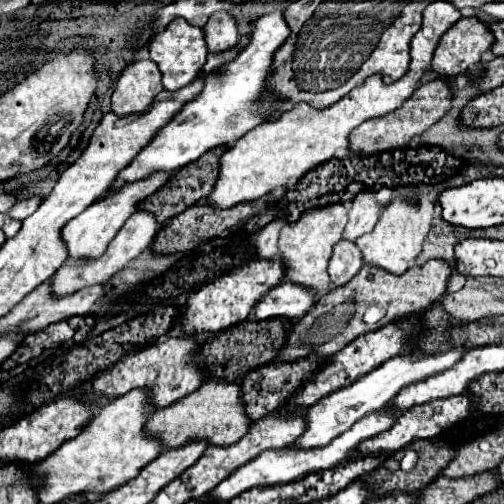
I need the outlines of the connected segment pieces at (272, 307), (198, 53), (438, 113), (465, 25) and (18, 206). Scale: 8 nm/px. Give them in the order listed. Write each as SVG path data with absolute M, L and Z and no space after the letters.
M282 282L266 292L266 298L260 298L254 306L254 316L258 320L268 318L302 318L316 302L316 296L302 286Z
M178 18L174 20L166 30L158 32L152 42L150 42L150 60L154 60L162 72L162 84L164 90L180 90L184 86L188 86L190 82L194 82L208 58L208 48L204 42L204 32L192 24L188 24L186 20Z
M434 78L428 82L422 82L416 92L394 112L366 120L362 126L358 126L354 132L350 132L350 152L354 154L374 154L374 152L384 152L392 148L402 148L408 146L412 138L420 136L424 130L428 130L432 124L436 124L448 110L450 110L450 100L452 92L450 86L446 84L446 78Z
M460 18L446 34L434 52L430 68L438 76L458 76L480 62L482 52L494 44L492 32L476 18Z
M30 196L30 198L18 198L18 202L12 206L10 216L16 220L24 220L30 216L38 206L42 204L42 196Z

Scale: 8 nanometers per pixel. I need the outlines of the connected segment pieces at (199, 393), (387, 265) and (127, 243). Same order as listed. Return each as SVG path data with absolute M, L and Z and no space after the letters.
M204 382L202 388L184 396L168 408L156 410L146 420L146 434L162 438L164 448L182 448L188 442L206 440L210 446L230 446L238 442L250 428L250 420L244 414L240 386L226 382Z
M422 188L394 190L392 202L384 206L374 230L356 240L356 246L360 248L364 262L396 276L404 274L410 268L412 260L422 252L422 242L430 230L432 216L434 216L434 202L428 200L428 194Z
M142 210L134 212L126 220L126 224L120 228L120 232L114 236L114 240L110 242L110 246L108 246L108 250L104 252L102 258L88 260L88 262L78 262L78 260L68 262L66 260L50 282L50 294L60 298L60 296L70 296L70 294L82 290L84 286L104 286L116 272L120 272L130 260L134 260L142 250L146 250L152 244L156 232L158 232L158 222L152 214L146 214Z

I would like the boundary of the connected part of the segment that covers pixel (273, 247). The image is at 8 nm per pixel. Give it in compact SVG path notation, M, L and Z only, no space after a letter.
M276 218L276 220L270 222L264 230L258 232L254 246L256 246L256 254L258 254L260 260L280 258L280 256L278 256L278 232L282 230L284 224L286 224L286 220Z

